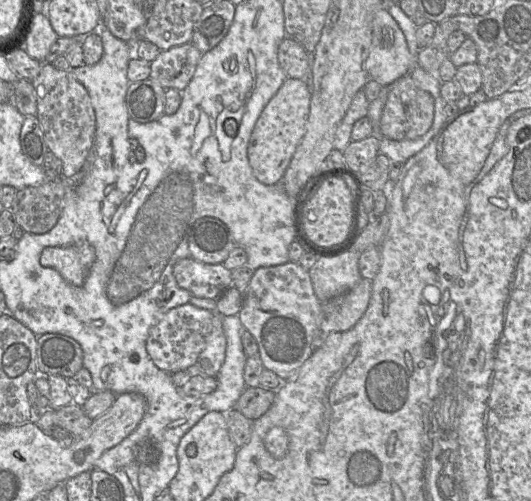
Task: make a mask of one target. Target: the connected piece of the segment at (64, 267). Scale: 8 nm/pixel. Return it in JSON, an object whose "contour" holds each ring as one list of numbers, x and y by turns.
{"contour":[[91,246,46,247,41,252,40,264,55,269,69,284,81,286,94,259]]}

